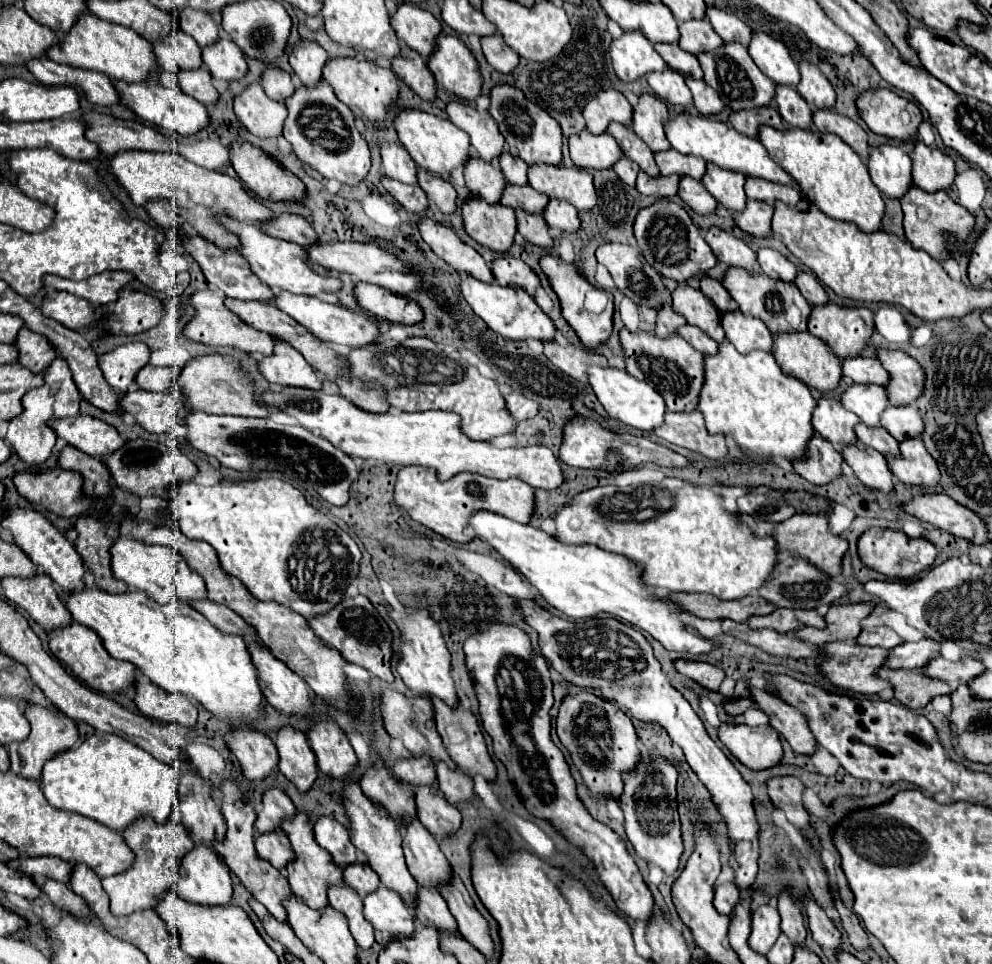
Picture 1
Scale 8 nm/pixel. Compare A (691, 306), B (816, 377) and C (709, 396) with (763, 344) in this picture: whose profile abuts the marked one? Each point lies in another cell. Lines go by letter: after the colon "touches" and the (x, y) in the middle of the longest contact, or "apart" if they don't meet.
A: touches (722, 327)
B: touches (773, 344)
C: touches (748, 352)

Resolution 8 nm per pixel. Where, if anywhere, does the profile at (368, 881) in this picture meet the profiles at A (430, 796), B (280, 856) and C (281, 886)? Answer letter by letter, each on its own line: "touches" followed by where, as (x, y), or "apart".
A: apart
B: apart
C: apart

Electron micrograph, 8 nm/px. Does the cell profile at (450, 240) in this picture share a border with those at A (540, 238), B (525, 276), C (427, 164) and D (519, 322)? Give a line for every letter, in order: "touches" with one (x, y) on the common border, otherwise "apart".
A: apart
B: touches (492, 272)
C: apart
D: touches (478, 280)

